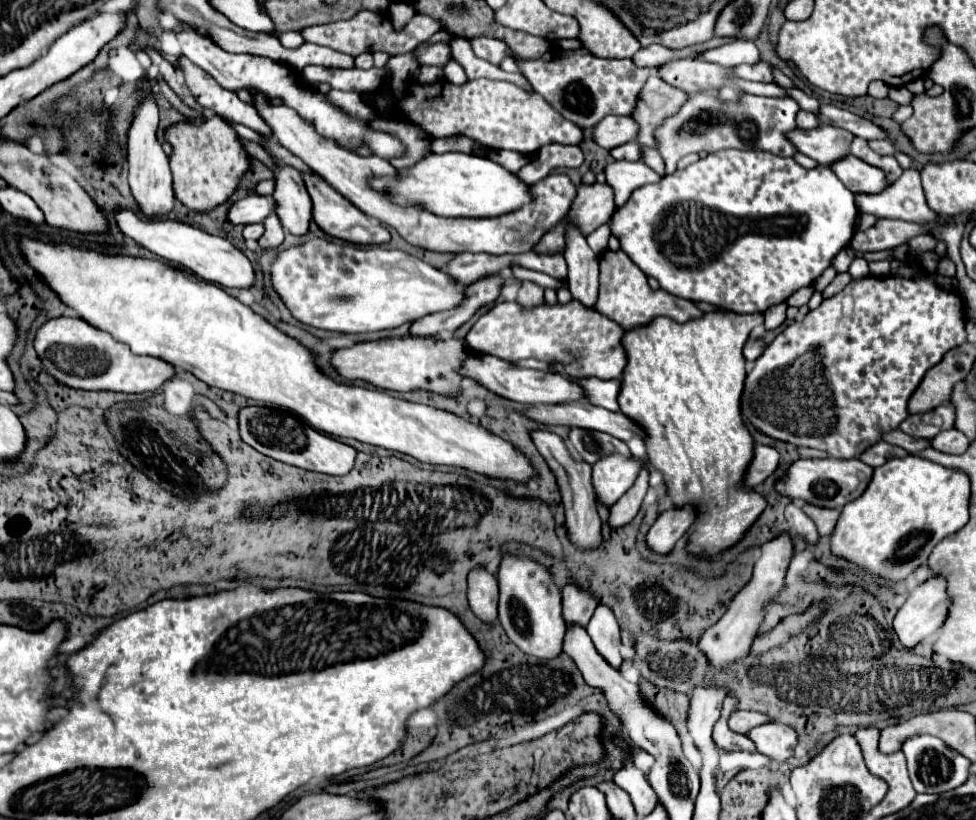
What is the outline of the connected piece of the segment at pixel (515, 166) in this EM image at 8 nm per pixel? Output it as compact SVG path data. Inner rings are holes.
M487 149L485 155L497 163L501 163L503 167L507 167L509 171L517 173L523 165L529 163L529 157L517 153L517 151L499 151L499 149Z

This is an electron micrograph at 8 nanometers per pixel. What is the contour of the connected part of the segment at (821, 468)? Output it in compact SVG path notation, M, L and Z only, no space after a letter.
M797 459L789 465L787 473L775 481L775 491L793 501L805 501L817 507L841 509L849 501L863 495L873 475L873 467L865 465L859 459Z

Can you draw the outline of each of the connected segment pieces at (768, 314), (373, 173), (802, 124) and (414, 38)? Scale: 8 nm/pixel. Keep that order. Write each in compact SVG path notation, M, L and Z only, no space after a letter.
M787 303L773 305L773 309L767 309L765 311L765 329L777 329L785 321L785 311L787 311Z
M253 93L253 97L255 97L255 109L267 121L267 125L273 129L275 139L283 147L287 147L291 153L301 157L317 175L321 175L331 187L335 187L345 199L349 199L365 215L379 219L387 227L395 227L395 231L405 241L409 241L411 245L429 249L429 251L449 251L449 253L463 253L463 251L481 253L481 251L485 251L485 253L495 253L495 255L531 251L537 245L537 241L567 215L567 211L573 203L573 197L575 197L575 185L569 181L569 177L555 173L531 186L531 191L533 191L531 203L517 209L517 213L507 213L503 217L447 219L447 217L437 217L421 207L397 205L391 201L389 193L375 191L369 183L373 177L381 177L381 175L397 177L397 169L391 163L385 165L385 159L361 157L353 151L341 149L335 141L323 139L319 133L315 133L313 125L303 121L297 115L297 111L289 109L287 105L283 105L283 103L271 105L259 93Z
M799 111L797 125L799 125L799 129L815 129L819 125L819 119L811 111Z
M361 11L357 13L357 17L349 19L349 21L337 21L337 23L327 23L327 25L317 25L317 27L305 27L301 31L303 39L307 43L315 43L315 45L325 45L331 47L335 51L347 53L351 57L357 57L365 51L385 51L391 55L403 55L413 51L421 41L427 41L433 33L437 33L441 29L439 21L433 21L427 15L415 15L403 31L395 31L391 25L391 19L387 13L373 13L373 11Z

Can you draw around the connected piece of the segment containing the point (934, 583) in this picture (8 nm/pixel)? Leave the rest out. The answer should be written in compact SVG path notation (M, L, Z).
M933 575L933 577L929 577L925 583L917 585L917 587L911 591L909 599L905 601L905 605L897 611L895 621L893 621L893 627L895 627L895 631L897 631L899 641L901 641L905 647L913 647L913 645L917 645L919 641L923 641L925 637L937 633L937 631L941 629L941 625L945 623L947 615L949 615L951 601L953 601L953 597L949 597L947 581L945 581L945 577L941 577L941 575Z

